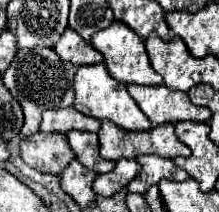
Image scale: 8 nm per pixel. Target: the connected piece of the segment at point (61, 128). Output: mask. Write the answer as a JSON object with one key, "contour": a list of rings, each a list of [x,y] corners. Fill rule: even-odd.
{"contour":[[[64,108],[64,110],[48,110],[44,112],[44,120],[40,124],[42,132],[58,132],[66,134],[70,130],[86,130],[86,132],[98,132],[100,122],[96,118],[84,116],[78,110]]]}

